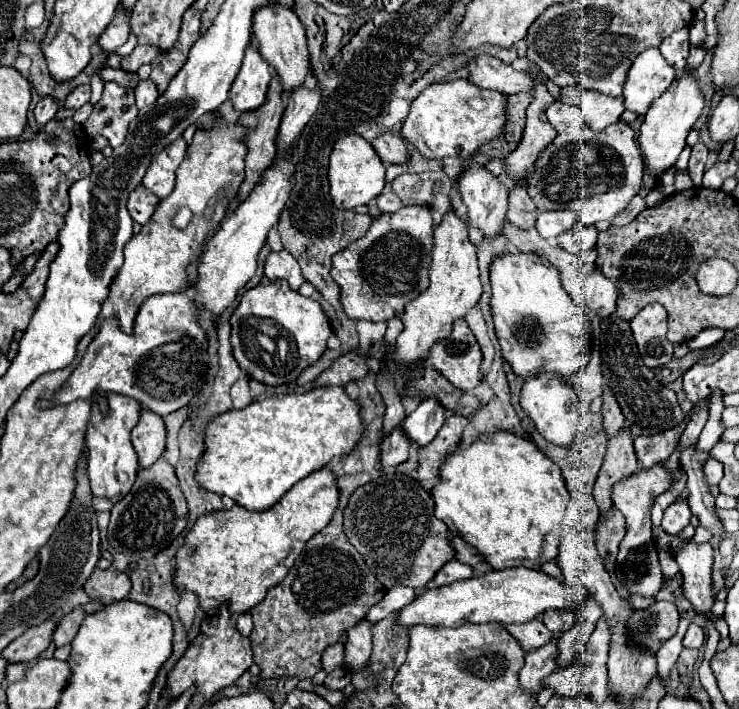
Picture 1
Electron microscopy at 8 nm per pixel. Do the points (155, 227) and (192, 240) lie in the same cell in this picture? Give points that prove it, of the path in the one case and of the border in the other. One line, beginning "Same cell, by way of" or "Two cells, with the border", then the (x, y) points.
Same cell, by way of (173, 235)

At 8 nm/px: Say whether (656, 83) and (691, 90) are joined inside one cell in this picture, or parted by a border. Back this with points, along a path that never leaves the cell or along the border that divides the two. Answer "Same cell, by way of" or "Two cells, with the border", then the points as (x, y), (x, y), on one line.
Two cells, with the border (645, 116), (653, 106), (653, 103), (662, 94), (665, 94), (665, 91), (668, 91), (671, 83), (673, 83), (678, 75)

